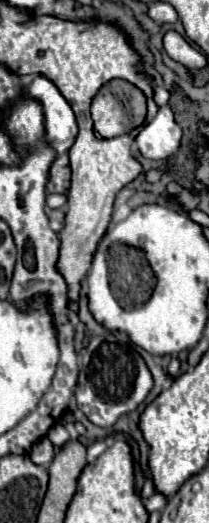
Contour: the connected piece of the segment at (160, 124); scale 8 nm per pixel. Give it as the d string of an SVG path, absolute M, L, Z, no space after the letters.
M160 108L156 118L140 130L136 138L136 146L140 148L144 158L164 162L178 152L180 138L182 138L182 130L174 120L172 110Z

